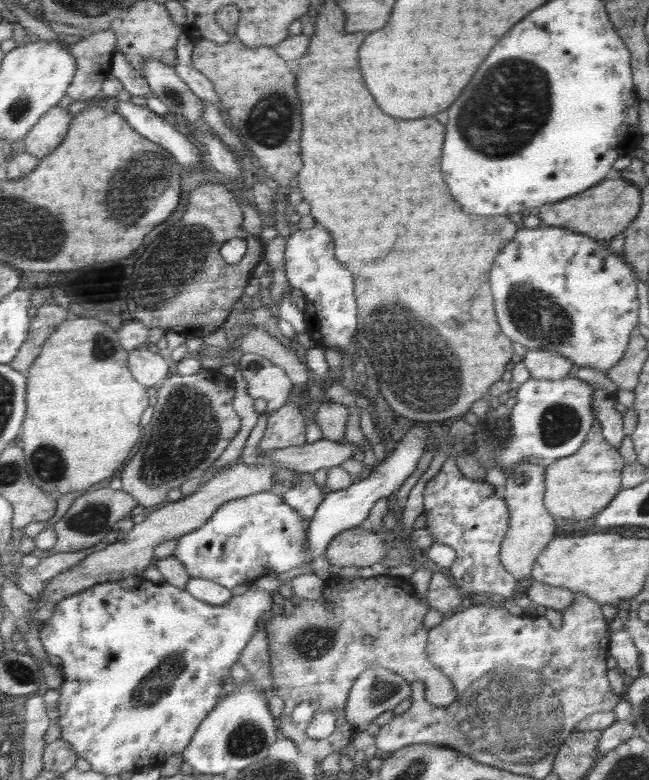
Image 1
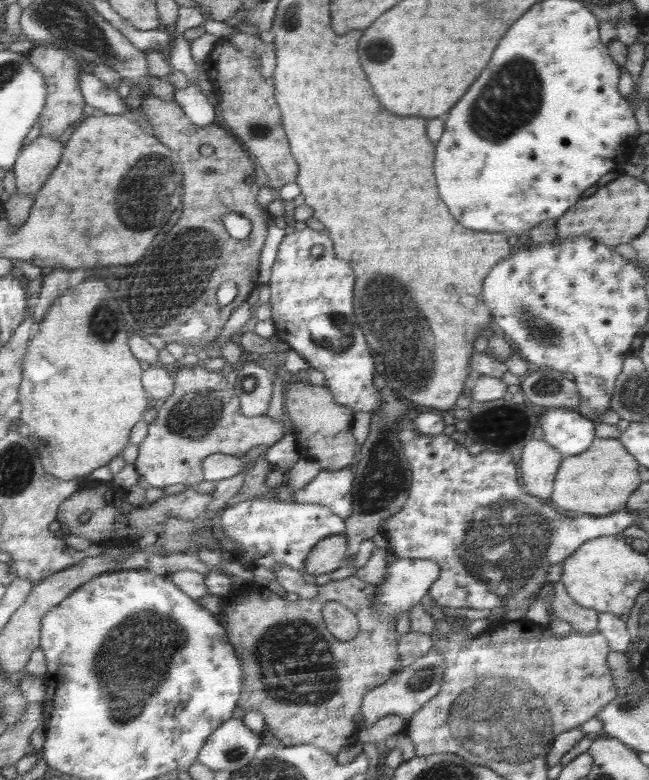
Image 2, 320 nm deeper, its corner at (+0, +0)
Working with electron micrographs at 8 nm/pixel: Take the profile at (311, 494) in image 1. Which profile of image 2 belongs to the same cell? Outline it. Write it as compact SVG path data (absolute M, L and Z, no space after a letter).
M322 469L302 490L294 494L296 502L320 504L329 507L336 515L346 519L352 515L353 470Z

